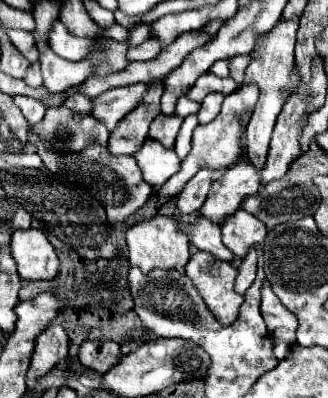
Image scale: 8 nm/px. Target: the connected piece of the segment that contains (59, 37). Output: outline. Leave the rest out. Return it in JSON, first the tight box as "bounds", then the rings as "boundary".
{"bounds":[50,21,92,61],"boundary":[[[56,21],[52,31],[50,31],[50,47],[62,59],[70,59],[70,61],[84,59],[88,55],[90,43],[92,43],[92,39],[88,39],[88,37],[78,39],[76,35],[68,33],[66,27],[62,27],[60,21]]]}

